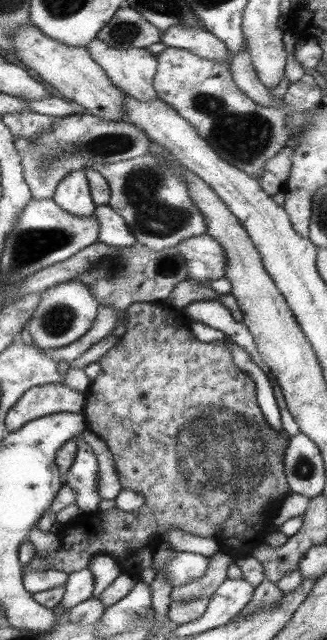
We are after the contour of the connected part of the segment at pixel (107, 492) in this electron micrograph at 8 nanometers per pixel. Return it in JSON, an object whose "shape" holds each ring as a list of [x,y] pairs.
{"shape":[[[87,428],[80,433],[80,436],[90,446],[96,457],[98,465],[96,469],[98,475],[98,479],[96,479],[96,492],[98,492],[98,496],[102,500],[114,499],[122,487],[120,487],[112,455],[107,445],[104,443],[104,440],[88,431]]]}

